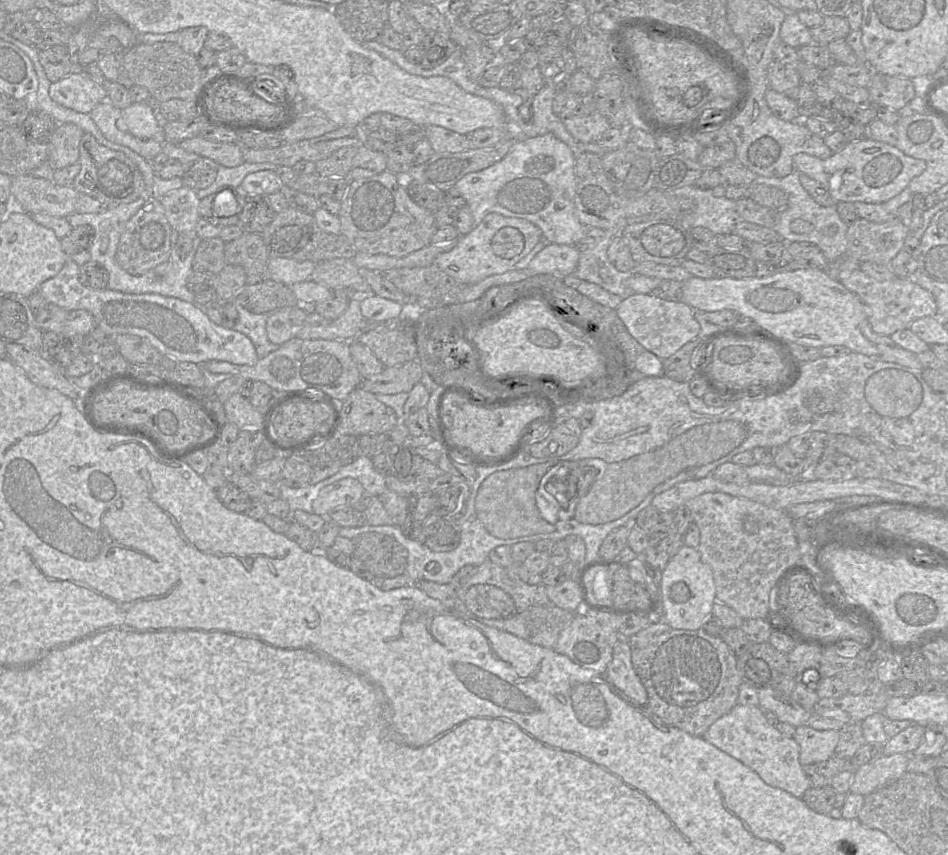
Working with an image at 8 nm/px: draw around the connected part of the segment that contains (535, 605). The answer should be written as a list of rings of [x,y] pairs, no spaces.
[[[487,559],[475,566],[475,573],[456,590],[453,611],[469,620],[509,632],[530,643],[546,648],[556,645],[561,631],[576,612],[557,607],[547,596],[546,586],[523,582],[512,567],[501,567]]]

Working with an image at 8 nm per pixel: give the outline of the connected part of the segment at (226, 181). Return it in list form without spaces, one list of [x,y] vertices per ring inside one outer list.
[[[243,162],[236,167],[219,166],[216,170],[217,176],[215,181],[207,188],[198,192],[200,198],[215,193],[222,188],[240,189],[244,178],[253,172],[262,170],[274,170],[278,165],[272,163],[249,163]]]

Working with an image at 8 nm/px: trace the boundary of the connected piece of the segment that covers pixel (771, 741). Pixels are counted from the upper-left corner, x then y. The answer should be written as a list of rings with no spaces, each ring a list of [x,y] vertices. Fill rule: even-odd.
[[[735,705],[715,721],[702,738],[756,772],[767,785],[783,789],[797,798],[802,798],[811,787],[799,762],[798,743],[770,724],[767,713],[759,706]]]

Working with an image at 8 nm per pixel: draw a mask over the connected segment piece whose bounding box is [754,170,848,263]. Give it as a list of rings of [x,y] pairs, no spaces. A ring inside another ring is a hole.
[[[793,170],[782,178],[768,178],[756,176],[754,184],[765,184],[782,189],[788,194],[788,205],[785,210],[776,213],[774,230],[779,238],[785,242],[809,242],[816,245],[829,263],[846,255],[847,224],[839,217],[836,201],[825,187],[805,174]],[[796,220],[804,220],[812,225],[810,233],[796,234],[791,230],[791,224]]]

